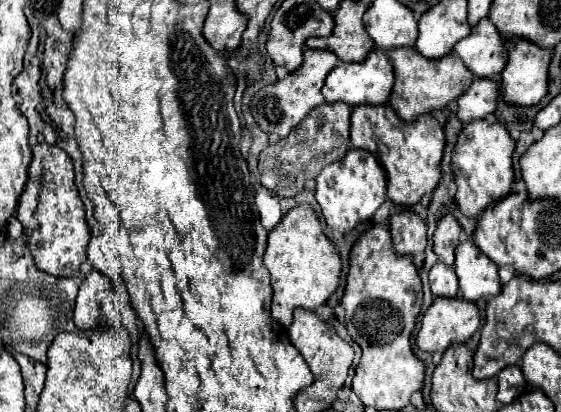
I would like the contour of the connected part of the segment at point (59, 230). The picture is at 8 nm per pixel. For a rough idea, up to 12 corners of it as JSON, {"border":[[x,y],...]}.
{"border":[[32,148],[18,218],[36,266],[76,276],[90,228],[72,158]]}

